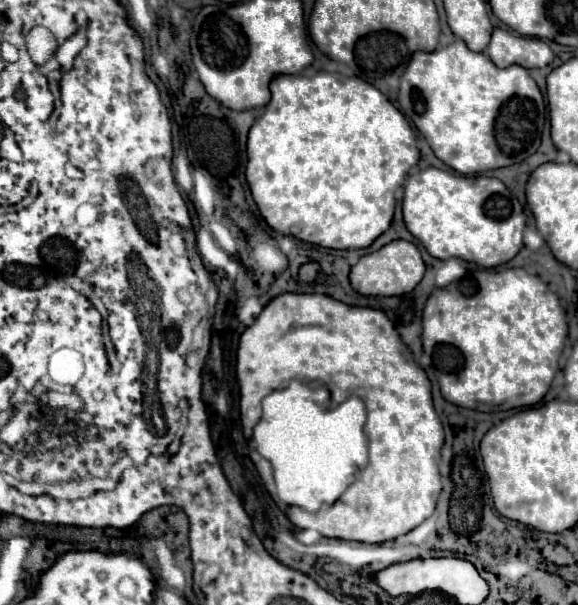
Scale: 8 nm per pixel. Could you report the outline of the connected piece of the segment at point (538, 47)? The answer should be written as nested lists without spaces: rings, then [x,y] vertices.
[[[502,28],[494,30],[486,54],[498,68],[508,68],[512,64],[524,68],[544,68],[554,58],[550,46],[544,40],[526,38]]]

